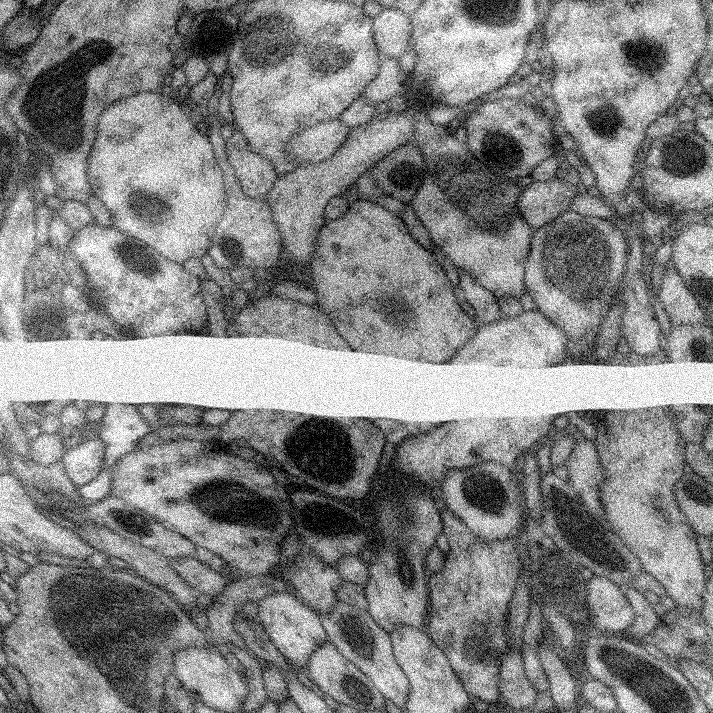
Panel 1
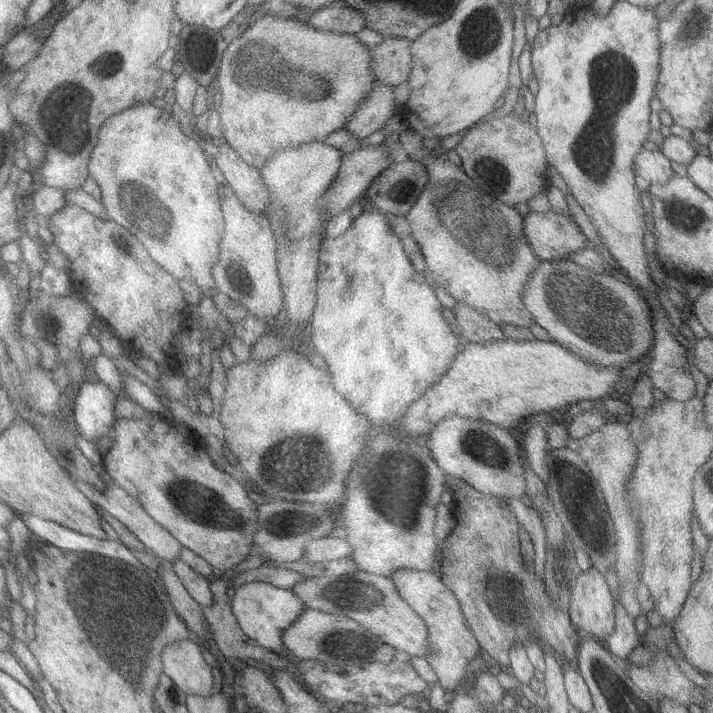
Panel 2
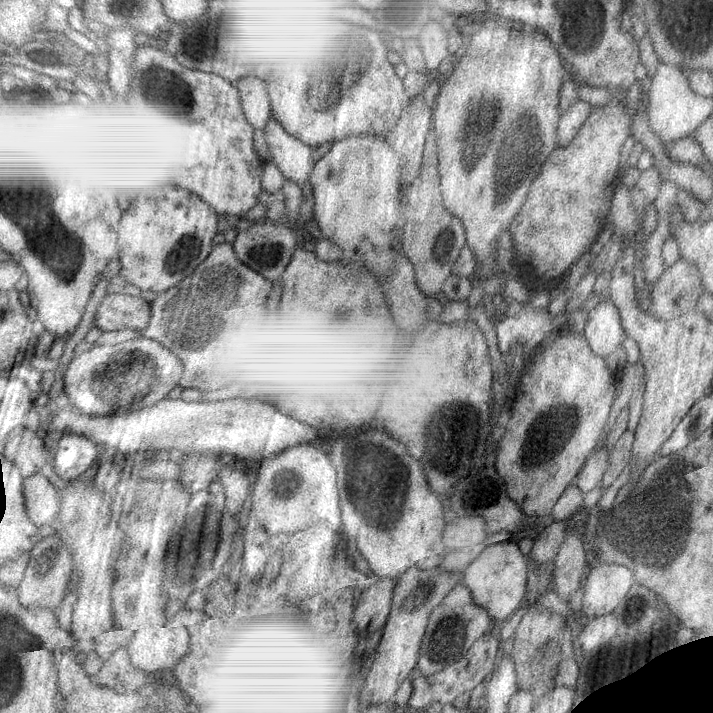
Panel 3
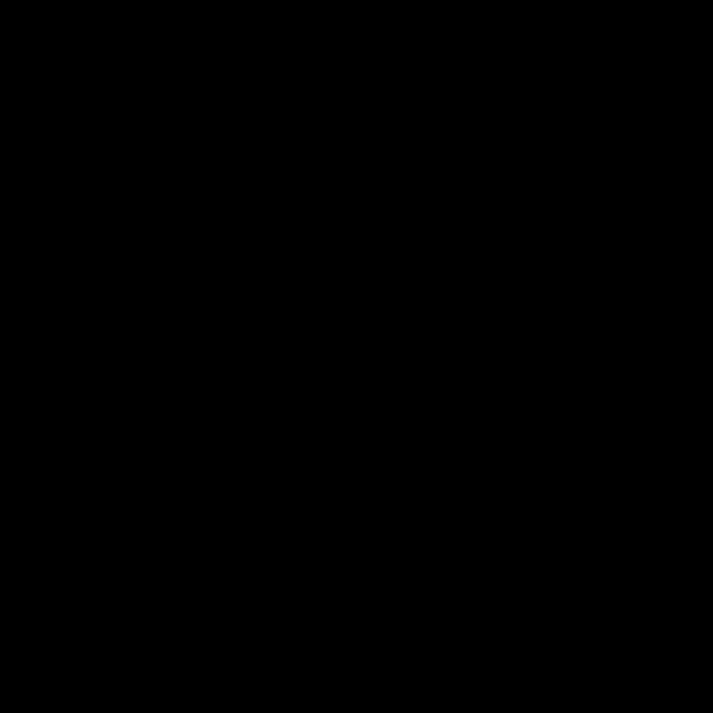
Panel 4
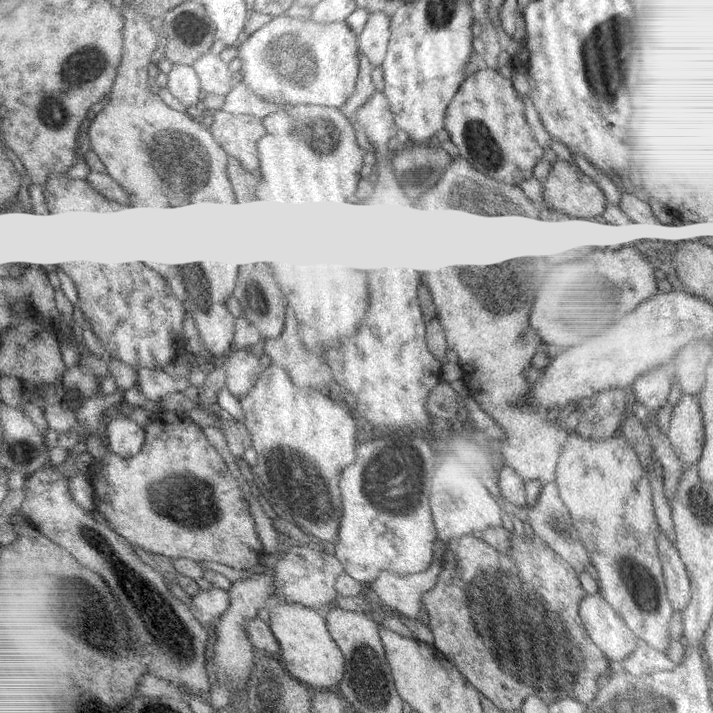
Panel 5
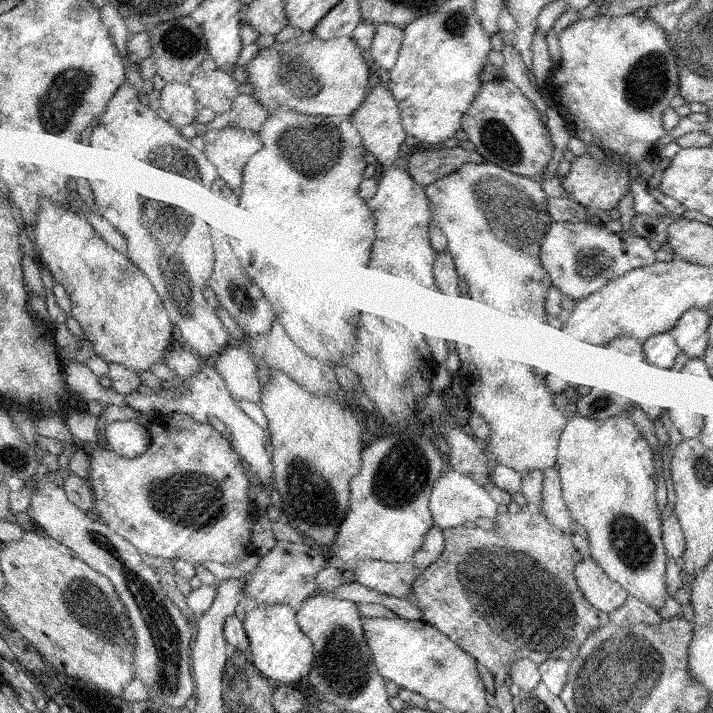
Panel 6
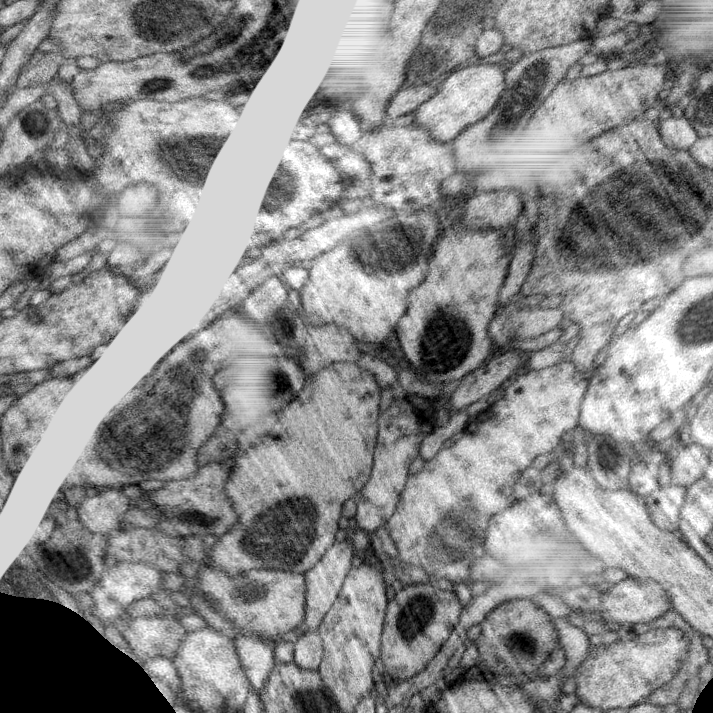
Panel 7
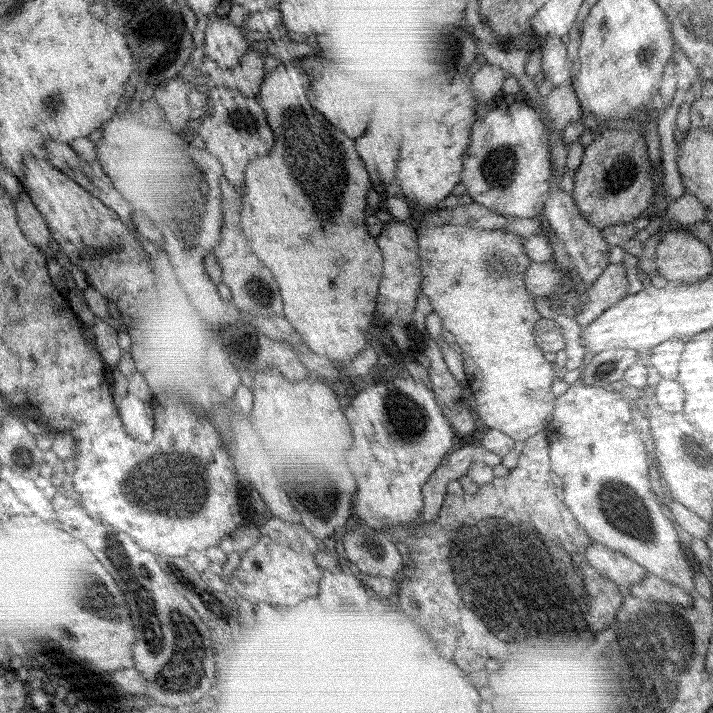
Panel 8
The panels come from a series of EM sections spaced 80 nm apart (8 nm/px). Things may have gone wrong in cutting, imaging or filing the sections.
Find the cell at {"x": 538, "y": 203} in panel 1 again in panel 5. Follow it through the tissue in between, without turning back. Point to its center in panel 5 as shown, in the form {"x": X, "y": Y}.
{"x": 571, "y": 192}

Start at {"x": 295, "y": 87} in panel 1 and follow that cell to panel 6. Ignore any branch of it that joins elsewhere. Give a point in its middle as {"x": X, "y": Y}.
{"x": 322, "y": 78}

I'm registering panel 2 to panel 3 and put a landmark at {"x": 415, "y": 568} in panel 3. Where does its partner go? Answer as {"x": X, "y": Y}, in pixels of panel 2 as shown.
{"x": 356, "y": 568}

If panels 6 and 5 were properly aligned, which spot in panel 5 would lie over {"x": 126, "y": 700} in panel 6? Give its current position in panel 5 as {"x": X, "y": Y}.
{"x": 119, "y": 700}

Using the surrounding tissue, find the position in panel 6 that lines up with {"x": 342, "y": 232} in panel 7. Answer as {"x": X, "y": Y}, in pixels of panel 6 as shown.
{"x": 276, "y": 495}

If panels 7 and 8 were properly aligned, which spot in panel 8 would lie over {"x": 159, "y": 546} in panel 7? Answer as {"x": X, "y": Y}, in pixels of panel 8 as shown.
{"x": 224, "y": 80}

